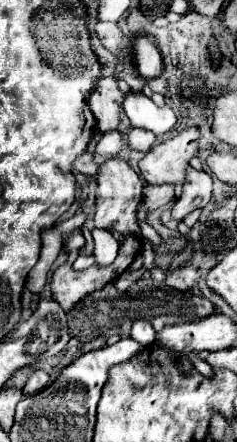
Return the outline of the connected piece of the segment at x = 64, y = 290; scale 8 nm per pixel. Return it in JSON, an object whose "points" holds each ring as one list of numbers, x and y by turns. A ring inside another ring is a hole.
{"points":[[126,237,124,245,120,247,120,253,118,253,116,261,108,267,92,265,86,271,78,273,68,263,60,265,52,273,52,281,50,281,52,299,64,311,70,311,82,297,86,297,88,293,92,293,96,289,102,289,106,283,114,281,120,273,124,273,128,269,128,265,132,263,132,259,136,257,136,253,140,251,140,245,142,245,140,239]]}

